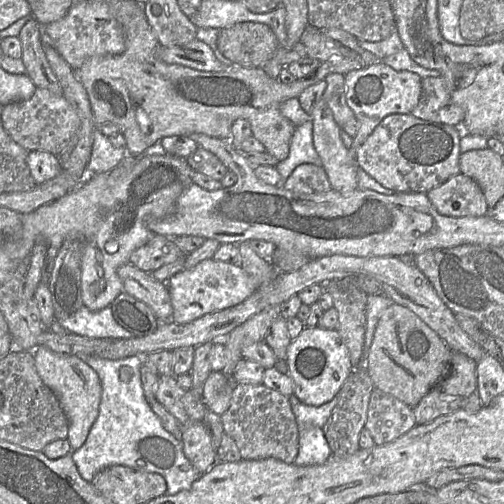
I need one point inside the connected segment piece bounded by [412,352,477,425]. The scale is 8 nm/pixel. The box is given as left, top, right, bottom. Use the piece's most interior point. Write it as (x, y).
(447, 397)

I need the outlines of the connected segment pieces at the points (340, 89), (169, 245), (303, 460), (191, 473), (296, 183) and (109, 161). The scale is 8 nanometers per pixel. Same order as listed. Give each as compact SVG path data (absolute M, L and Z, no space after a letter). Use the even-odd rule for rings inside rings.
M340 73L328 74L324 81L327 86L322 98L331 109L334 119L341 127L351 119L356 119L346 101L345 75Z
M152 235L145 245L131 254L129 263L143 271L151 272L186 255L171 237Z
M339 393L318 407L303 404L295 395L288 399L299 431L299 451L293 463L297 466L323 464L332 455L323 428L339 402Z
M88 355L85 362L93 368L101 382L101 402L99 414L92 425L85 443L71 452L80 476L91 482L95 475L114 465L160 474L167 483L165 495L175 495L188 490L197 481L200 473L183 452L183 443L168 432L161 419L155 414L147 401L141 382L141 366L145 355L131 355L121 359L109 360ZM129 367L131 377L128 381L120 379L120 369Z
M304 163L294 169L282 187L296 193L314 194L329 191L331 184L322 166Z
M94 131L90 158L86 165L86 176L103 173L116 167L128 154L126 147L115 147L108 136Z

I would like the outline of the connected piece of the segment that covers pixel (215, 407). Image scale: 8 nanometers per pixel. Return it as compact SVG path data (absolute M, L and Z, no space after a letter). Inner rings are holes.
M212 371L203 385L203 401L209 410L221 416L231 401L232 386L229 378L222 371Z

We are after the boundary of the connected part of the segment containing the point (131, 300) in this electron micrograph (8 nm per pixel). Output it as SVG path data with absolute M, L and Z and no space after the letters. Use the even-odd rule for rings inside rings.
M125 291L113 300L110 307L116 322L134 336L142 337L151 334L160 324L147 304Z

